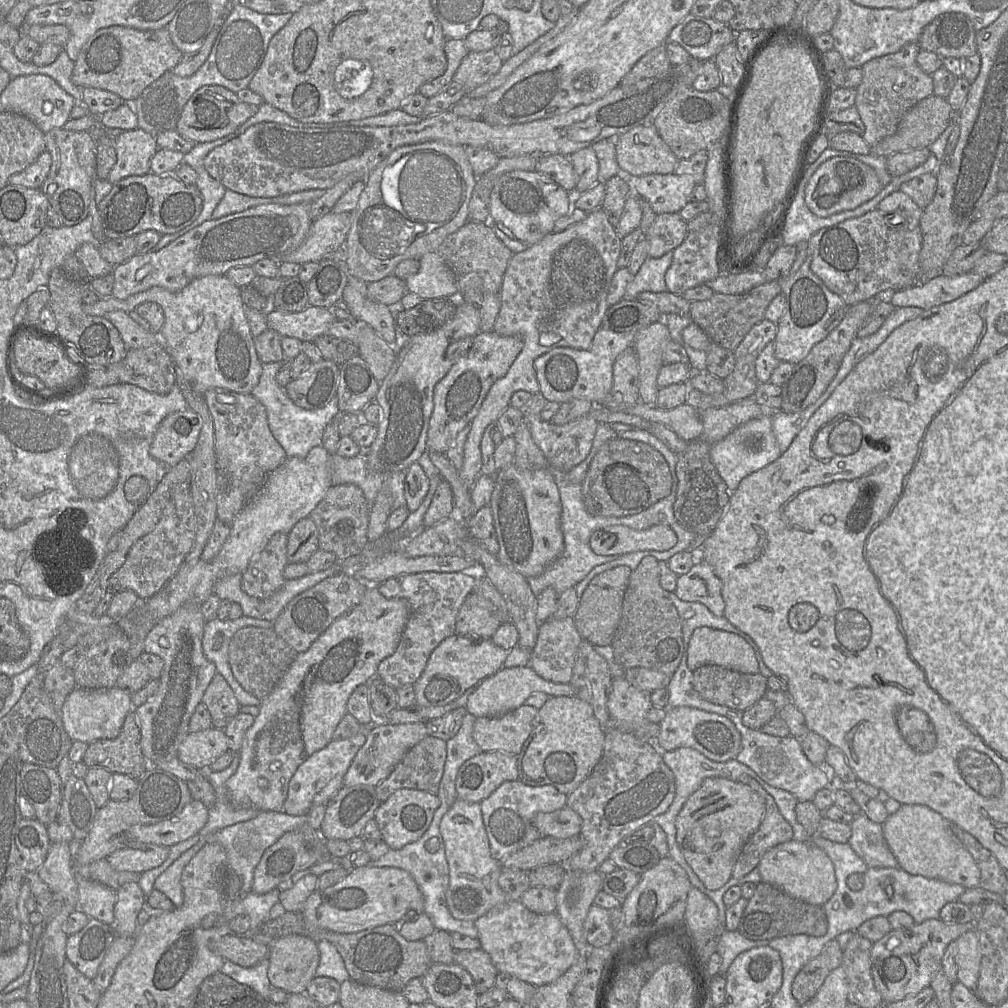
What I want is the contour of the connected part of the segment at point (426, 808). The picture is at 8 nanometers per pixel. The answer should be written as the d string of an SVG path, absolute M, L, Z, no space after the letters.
M409 788L396 790L386 801L381 802L375 812L375 821L382 834L382 839L392 850L399 850L405 845L417 841L429 828L434 812L440 805L436 794Z

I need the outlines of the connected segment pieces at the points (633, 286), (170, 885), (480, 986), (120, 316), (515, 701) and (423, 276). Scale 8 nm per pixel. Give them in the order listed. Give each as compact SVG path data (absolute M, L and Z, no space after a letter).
M673 251L659 258L648 257L626 288L624 299L634 300L641 292L665 292L665 273L671 265Z
M201 839L182 853L154 882L154 888L166 895L175 907L180 907L184 899L180 882L182 871L204 844L204 839Z
M483 949L456 951L455 963L470 973L479 995L495 986L498 970L490 955Z
M123 310L111 311L103 317L116 327L128 349L147 348L159 341L158 334L145 330Z
M530 666L500 668L485 678L468 697L466 710L475 717L496 717L510 712L526 702L533 692L544 692L551 696L573 696L575 691L569 684L554 683L541 678Z
M437 251L424 254L418 261L418 272L405 279L408 292L422 300L457 297L456 277Z

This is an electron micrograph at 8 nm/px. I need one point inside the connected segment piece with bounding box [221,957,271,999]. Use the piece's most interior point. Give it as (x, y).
(255, 977)

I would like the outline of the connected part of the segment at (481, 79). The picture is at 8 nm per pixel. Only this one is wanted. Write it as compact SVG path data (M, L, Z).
M494 49L488 51L469 51L461 61L460 66L453 76L456 82L469 92L486 83L501 68L503 60Z

